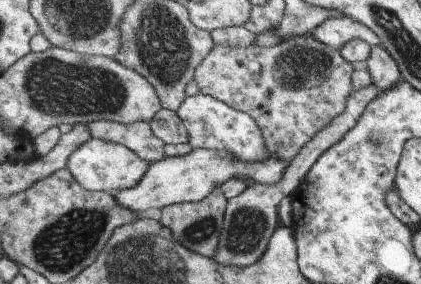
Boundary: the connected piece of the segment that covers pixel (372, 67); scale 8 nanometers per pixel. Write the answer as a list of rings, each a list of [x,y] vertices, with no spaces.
[[[380,45],[370,46],[368,58],[364,62],[371,83],[377,88],[377,92],[391,89],[392,85],[398,84],[402,80],[396,63],[392,57]]]

